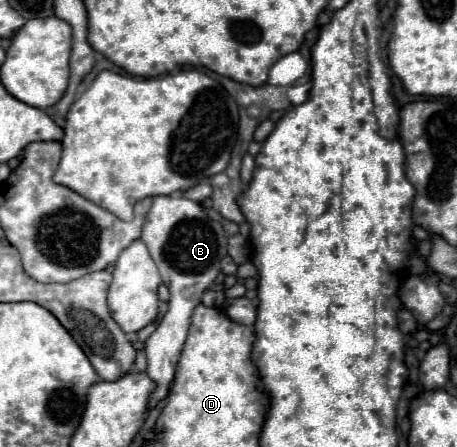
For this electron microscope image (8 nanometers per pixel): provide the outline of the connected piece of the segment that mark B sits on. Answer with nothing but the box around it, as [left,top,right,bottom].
[141,195,227,411]

